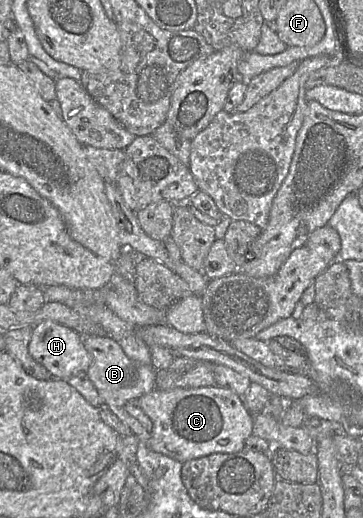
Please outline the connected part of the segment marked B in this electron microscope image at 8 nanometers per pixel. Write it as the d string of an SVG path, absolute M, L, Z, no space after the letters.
M82 336L86 350L92 356L92 364L86 374L96 387L103 403L132 431L137 437L149 438L149 432L125 409L130 400L138 400L154 389L155 368L150 364L140 364L131 360L122 347L108 336Z

